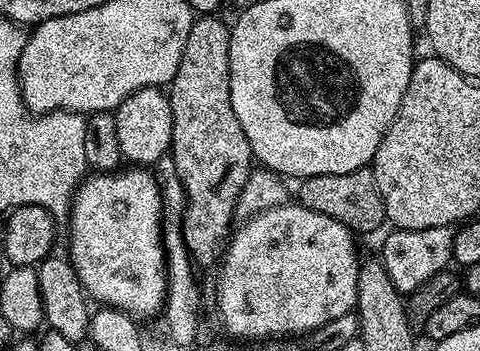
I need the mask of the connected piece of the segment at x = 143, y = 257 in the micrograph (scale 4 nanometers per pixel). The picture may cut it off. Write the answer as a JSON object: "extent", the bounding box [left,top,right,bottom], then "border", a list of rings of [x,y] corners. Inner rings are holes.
{"extent":[68,165,167,317],"border":[[[130,165],[123,169],[115,169],[105,173],[90,173],[83,178],[78,185],[78,190],[74,192],[72,202],[69,204],[70,210],[70,252],[68,258],[70,264],[76,269],[78,280],[86,290],[87,296],[95,304],[115,307],[121,311],[127,311],[128,314],[135,317],[141,315],[154,315],[163,310],[166,301],[167,291],[167,267],[166,267],[166,248],[162,241],[162,220],[164,218],[164,208],[162,206],[162,188],[158,186],[158,180],[153,170],[147,169],[142,165]]]}

